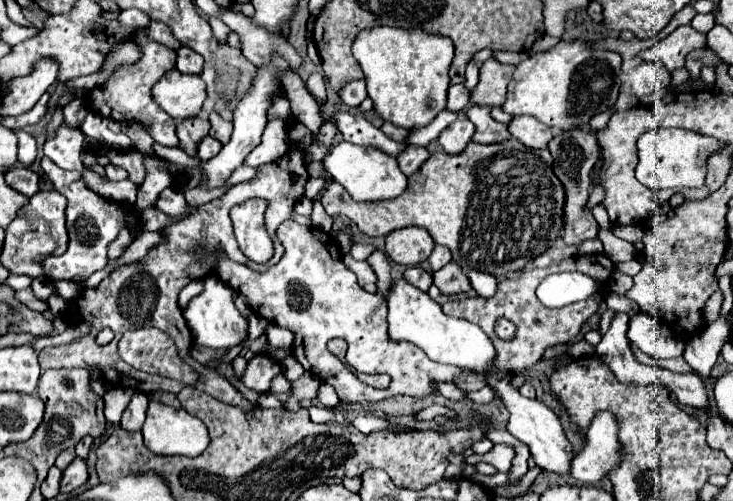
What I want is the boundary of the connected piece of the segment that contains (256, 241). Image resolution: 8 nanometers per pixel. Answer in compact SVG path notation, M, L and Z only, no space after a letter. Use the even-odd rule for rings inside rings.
M251 199L235 205L229 213L241 251L255 263L267 263L273 257L273 239L263 225L265 209L267 201Z

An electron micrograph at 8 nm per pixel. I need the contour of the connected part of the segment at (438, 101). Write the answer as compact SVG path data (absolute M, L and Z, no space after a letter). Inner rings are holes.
M373 27L357 35L351 53L363 69L373 109L381 119L397 127L409 131L421 129L445 109L445 103L449 111L463 111L469 103L469 91L463 83L449 87L447 71L453 61L453 43L449 37L425 33L423 29Z

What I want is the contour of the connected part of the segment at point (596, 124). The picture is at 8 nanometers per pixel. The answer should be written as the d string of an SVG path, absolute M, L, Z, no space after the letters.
M607 109L607 111L604 111L603 113L598 113L597 115L594 115L589 123L591 130L596 133L604 129L607 126L607 123L611 116L611 109Z

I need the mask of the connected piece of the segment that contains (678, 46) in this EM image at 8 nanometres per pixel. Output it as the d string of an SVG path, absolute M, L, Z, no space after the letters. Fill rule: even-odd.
M685 25L675 29L669 37L657 41L645 55L645 59L649 61L661 61L669 71L681 69L685 65L685 57L687 53L691 53L693 49L701 49L705 47L705 35L695 31L693 27Z

